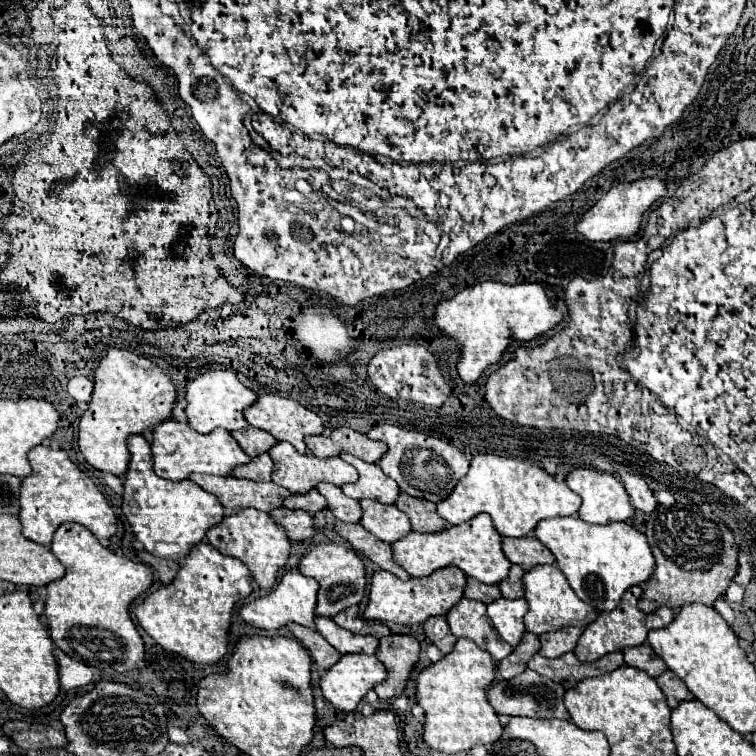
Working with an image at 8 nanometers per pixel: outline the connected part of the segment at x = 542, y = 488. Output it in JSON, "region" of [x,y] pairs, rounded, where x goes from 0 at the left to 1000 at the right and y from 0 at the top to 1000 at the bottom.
{"region":[[[632,599],[622,610],[616,631],[611,631],[611,636],[606,636],[606,642],[595,649],[595,657],[577,668],[577,676],[595,694],[614,692],[632,679],[646,679],[661,708],[693,710],[704,705],[712,689],[741,681],[762,681],[765,671],[767,657],[754,649],[746,636],[735,636],[720,620],[677,604]]]}

